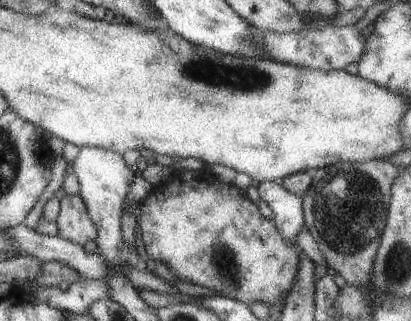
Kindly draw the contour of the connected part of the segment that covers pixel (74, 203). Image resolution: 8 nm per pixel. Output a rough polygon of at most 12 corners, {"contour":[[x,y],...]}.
{"contour":[[65,194],[57,236],[83,246],[97,234],[79,195]]}

